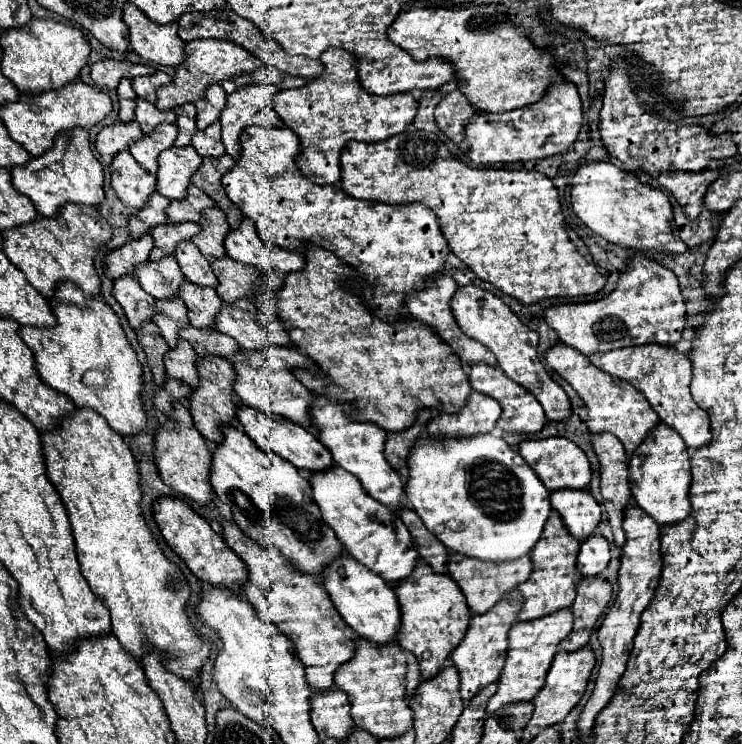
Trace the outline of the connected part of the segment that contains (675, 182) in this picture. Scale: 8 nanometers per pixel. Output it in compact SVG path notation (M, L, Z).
M664 171L658 175L658 183L674 195L674 199L682 205L684 213L690 219L696 219L702 211L702 199L710 185L708 171L700 173L684 173L684 171Z

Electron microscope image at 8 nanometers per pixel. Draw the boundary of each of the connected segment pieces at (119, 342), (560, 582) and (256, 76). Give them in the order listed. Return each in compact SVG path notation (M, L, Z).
M62 283L50 301L58 321L52 329L22 327L20 337L32 349L40 379L54 391L68 395L76 407L94 409L122 437L138 435L148 427L142 403L144 371L118 315L100 297L88 299L72 285Z
M552 511L536 547L532 549L534 571L532 571L530 579L518 587L518 591L524 597L524 607L518 615L520 621L532 621L532 619L556 613L560 609L568 609L572 605L572 601L576 597L578 549L580 549L580 543L566 533L560 515L556 515L556 511Z
M262 65L256 73L246 73L240 77L234 77L232 80L224 80L221 86L227 94L236 90L237 87L244 87L244 85L280 85L284 79L284 73L280 73L274 67Z

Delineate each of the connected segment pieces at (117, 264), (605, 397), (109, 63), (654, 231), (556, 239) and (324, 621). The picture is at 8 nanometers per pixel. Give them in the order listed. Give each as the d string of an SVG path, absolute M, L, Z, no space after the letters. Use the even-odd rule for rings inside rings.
M144 235L142 239L132 239L130 243L126 243L124 247L112 251L106 257L106 275L108 279L118 279L124 275L134 275L136 265L148 261L150 257L150 249L154 247L154 241L150 235Z
M558 343L552 349L548 349L546 363L562 379L566 379L572 385L572 389L580 395L580 399L586 403L590 433L592 435L602 435L602 433L616 435L622 441L628 455L632 455L636 451L636 447L646 439L646 435L658 425L656 411L650 407L650 403L646 401L646 397L640 391L636 391L624 379L616 379L616 377L596 369L590 363L590 359L584 357L582 353L578 353L576 349L570 349L564 343Z
M106 59L106 61L98 61L92 65L94 83L108 91L116 91L116 85L120 83L122 77L134 79L140 75L154 75L154 73L156 73L156 69L152 65L134 65L130 61Z
M586 163L582 165L576 175L574 175L574 183L572 183L572 209L574 213L600 237L604 237L606 241L626 247L626 249L634 249L634 251L658 251L658 253L684 253L686 245L678 235L678 229L674 225L674 215L672 215L672 205L670 199L664 191L654 189L650 185L644 185L636 179L636 175L632 173L624 173L624 169L612 165L612 163Z
M408 129L396 137L390 137L386 141L380 141L380 143L358 143L358 141L350 141L346 143L346 147L342 149L342 155L340 155L340 167L342 167L342 189L356 197L356 199L368 199L368 201L380 201L380 203L414 203L414 201L420 201L424 203L426 207L430 207L436 217L438 217L438 223L440 223L440 229L442 229L442 235L446 237L448 241L448 247L450 251L468 267L472 269L482 281L488 281L492 283L494 287L498 287L500 291L504 291L506 295L518 299L520 303L524 305L530 305L530 303L538 303L542 299L548 299L548 297L580 297L580 295L592 295L592 293L598 293L604 285L606 285L606 277L602 273L598 273L594 261L592 261L592 255L588 251L588 247L584 245L584 241L572 231L568 229L566 221L564 221L564 215L560 211L560 199L558 199L558 189L554 187L554 183L538 173L538 171L506 171L506 169L472 169L468 167L466 163L462 163L458 157L454 157L446 143L436 135L436 133L428 133L428 131L418 131L418 129Z
M224 521L224 541L246 563L248 583L242 587L248 601L258 609L260 617L272 621L296 645L296 653L306 667L306 681L310 689L328 691L334 685L336 669L350 661L356 653L356 635L346 621L336 613L324 583L312 575L294 571L278 549L262 547L258 541L246 537L234 521Z

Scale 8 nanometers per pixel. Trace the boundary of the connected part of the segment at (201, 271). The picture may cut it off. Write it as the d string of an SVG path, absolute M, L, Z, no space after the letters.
M184 241L176 247L176 261L190 283L216 289L218 279L210 267L210 261L196 249L192 241Z

